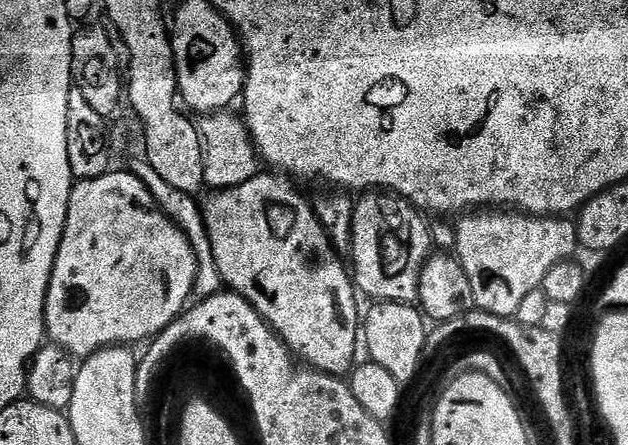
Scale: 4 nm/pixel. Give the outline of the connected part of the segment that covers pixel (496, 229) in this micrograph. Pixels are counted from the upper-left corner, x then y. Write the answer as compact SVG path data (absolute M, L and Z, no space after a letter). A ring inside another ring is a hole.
M475 210L464 215L459 225L454 225L454 255L469 280L470 299L474 307L489 315L511 318L516 315L525 294L540 291L545 274L563 261L570 261L577 249L575 225L570 219L553 216L520 214L515 210Z

